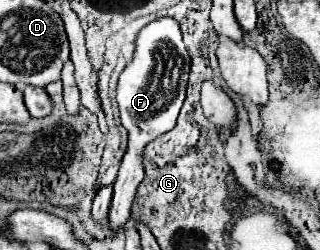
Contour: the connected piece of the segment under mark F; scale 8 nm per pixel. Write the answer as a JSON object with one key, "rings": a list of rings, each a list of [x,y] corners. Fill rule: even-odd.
{"rings":[[[158,18],[144,26],[136,36],[136,48],[130,64],[122,70],[116,88],[116,102],[120,108],[120,122],[128,130],[128,150],[122,158],[118,178],[110,186],[102,186],[92,204],[92,216],[98,222],[106,222],[108,208],[110,208],[110,226],[120,230],[126,220],[130,218],[130,204],[134,200],[134,192],[144,178],[142,168],[142,150],[148,142],[158,138],[164,132],[170,132],[176,124],[180,108],[186,98],[188,74],[190,74],[190,56],[186,44],[182,40],[180,24],[174,18]],[[158,60],[158,70],[156,70]],[[114,188],[114,198],[112,198]],[[112,200],[112,204],[110,204]]]}

